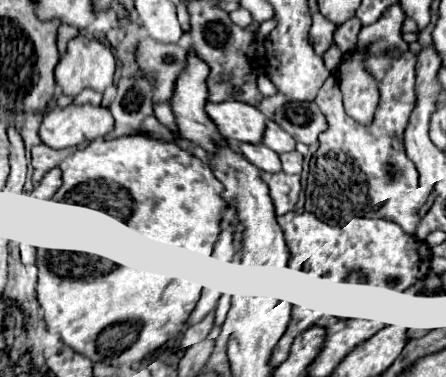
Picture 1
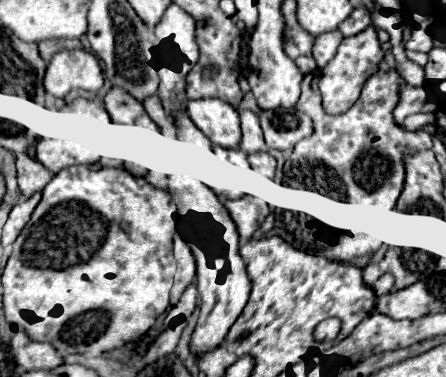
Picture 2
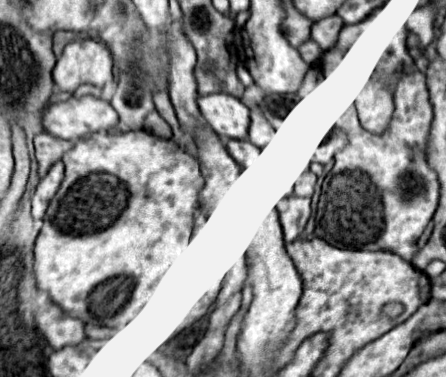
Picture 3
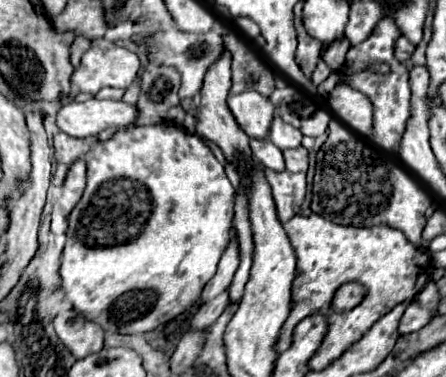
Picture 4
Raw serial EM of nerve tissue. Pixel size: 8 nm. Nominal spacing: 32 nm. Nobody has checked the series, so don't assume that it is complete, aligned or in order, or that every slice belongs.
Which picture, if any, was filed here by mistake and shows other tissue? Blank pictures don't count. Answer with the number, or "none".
none

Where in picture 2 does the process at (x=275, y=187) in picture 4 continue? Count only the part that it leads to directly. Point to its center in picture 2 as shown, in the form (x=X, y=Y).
(x=250, y=212)

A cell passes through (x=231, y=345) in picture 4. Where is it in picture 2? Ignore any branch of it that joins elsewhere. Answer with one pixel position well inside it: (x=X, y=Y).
(x=225, y=292)

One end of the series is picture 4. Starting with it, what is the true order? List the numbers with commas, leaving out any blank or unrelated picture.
4, 1, 3, 2

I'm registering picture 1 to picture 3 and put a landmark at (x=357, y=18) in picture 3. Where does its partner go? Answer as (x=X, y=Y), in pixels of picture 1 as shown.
(x=374, y=18)

